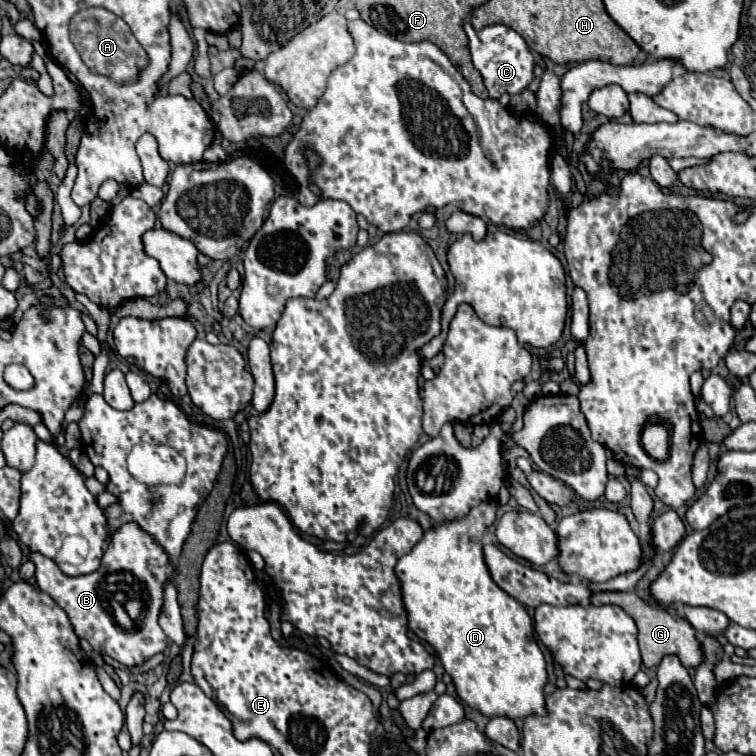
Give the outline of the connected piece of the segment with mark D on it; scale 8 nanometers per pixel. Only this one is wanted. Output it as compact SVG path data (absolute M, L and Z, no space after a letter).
M484 501L484 503L476 505L476 507L468 513L468 517L462 517L462 519L458 519L458 521L444 523L444 525L440 525L440 527L434 527L434 529L426 531L424 537L414 545L414 549L412 549L410 553L406 553L406 555L398 561L398 565L396 565L396 575L398 575L398 579L402 581L402 599L404 599L404 607L406 607L406 611L408 611L410 629L412 629L420 639L428 641L428 643L436 649L436 653L438 653L438 657L440 657L440 661L442 661L446 673L452 677L452 681L454 681L454 685L456 685L458 697L460 697L470 709L476 709L476 711L480 711L480 713L486 715L486 717L508 717L508 719L516 721L516 719L524 719L524 717L528 717L528 715L544 715L544 713L546 713L544 685L546 685L546 681L548 681L548 675L546 675L546 661L544 661L544 655L542 655L542 651L538 649L536 639L534 639L532 619L530 619L528 611L524 609L522 603L518 603L514 597L510 597L506 591L502 591L502 589L492 581L492 577L490 577L490 573L488 573L488 567L486 567L486 563L484 563L482 535L484 535L486 527L490 527L490 525L494 523L494 519L496 519L496 505L490 503L490 501Z

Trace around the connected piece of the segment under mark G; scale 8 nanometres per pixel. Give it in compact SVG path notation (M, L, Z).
M608 591L608 593L594 593L592 595L592 605L608 605L608 603L614 603L614 605L620 605L638 625L638 643L640 643L640 651L642 651L642 663L644 667L656 667L662 657L666 655L680 655L680 663L688 669L696 669L702 661L704 661L704 653L702 653L702 645L698 643L696 639L696 631L694 627L682 619L682 617L676 617L664 609L656 609L648 603L644 603L636 591L626 591L626 593L620 593L620 591Z

